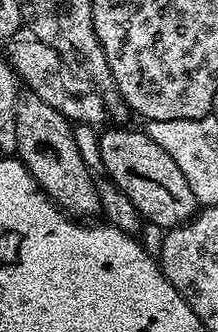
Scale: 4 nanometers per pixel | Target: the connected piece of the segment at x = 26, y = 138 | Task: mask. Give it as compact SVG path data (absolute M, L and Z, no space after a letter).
M20 87L16 96L16 144L17 156L22 164L28 168L28 172L36 178L41 191L49 197L62 211L73 216L89 218L100 209L98 194L95 190L95 183L90 167L84 162L73 136L72 123L65 116L59 114L53 107L47 106L34 91L29 88Z

